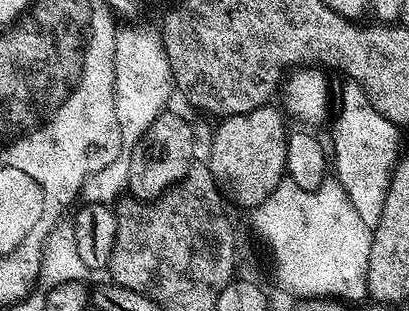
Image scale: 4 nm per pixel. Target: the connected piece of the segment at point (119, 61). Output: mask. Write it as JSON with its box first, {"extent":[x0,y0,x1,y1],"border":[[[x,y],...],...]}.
{"extent":[80,32,172,206],"border":[[[119,32],[114,48],[114,102],[116,103],[116,119],[120,123],[120,155],[108,163],[108,167],[100,167],[82,185],[80,194],[83,202],[91,205],[113,206],[118,193],[128,190],[128,167],[132,163],[130,150],[152,127],[152,123],[167,108],[166,100],[172,94],[172,78],[170,64],[159,48],[150,47],[149,43],[134,33]]]}

